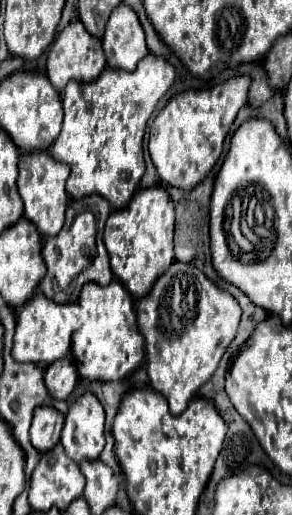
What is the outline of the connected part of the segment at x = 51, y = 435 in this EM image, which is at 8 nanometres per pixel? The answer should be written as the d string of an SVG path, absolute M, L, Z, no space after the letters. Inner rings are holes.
M38 407L34 411L32 427L30 427L30 443L40 451L52 449L60 441L60 431L64 425L64 415L52 407Z

